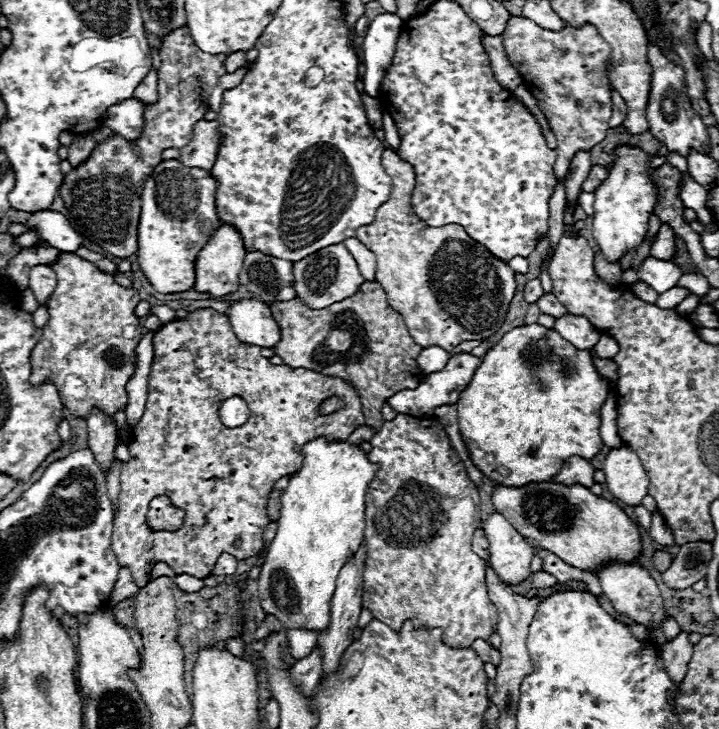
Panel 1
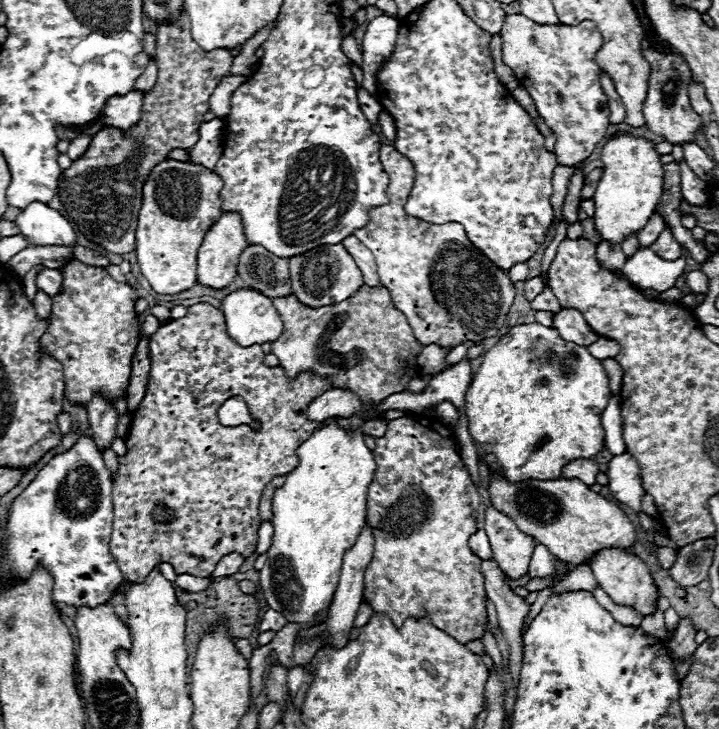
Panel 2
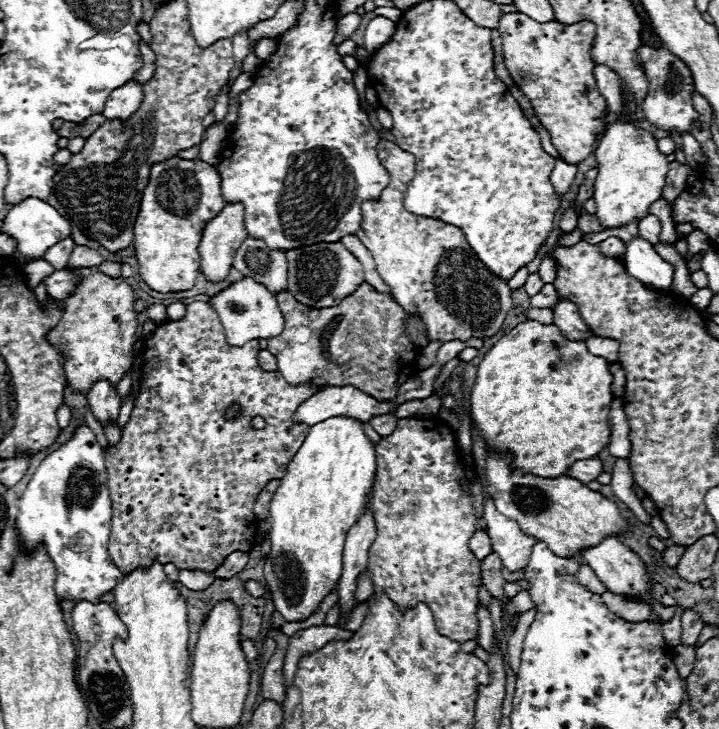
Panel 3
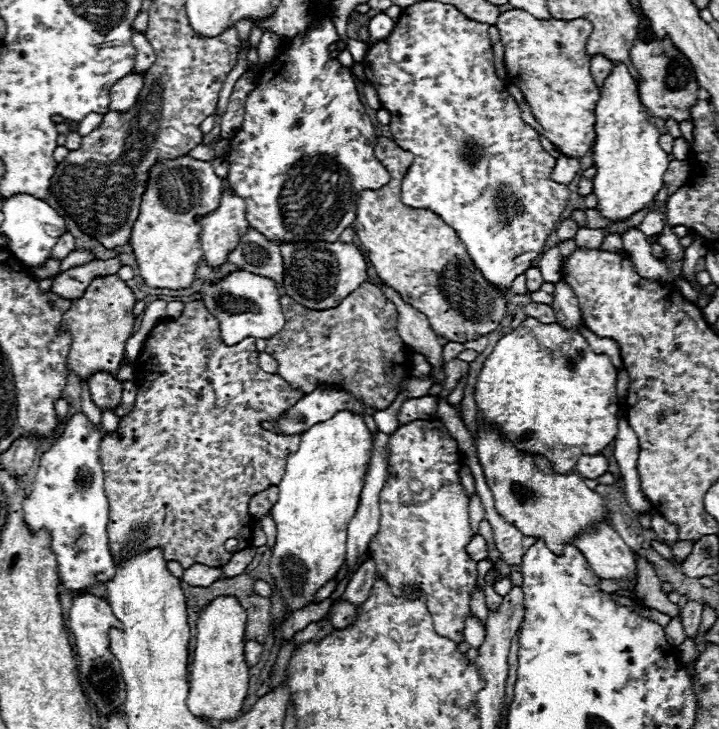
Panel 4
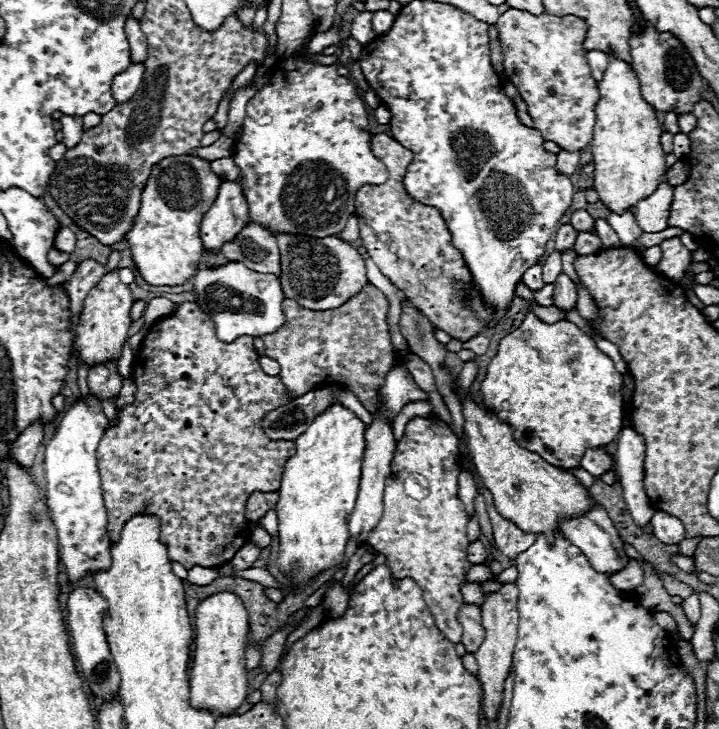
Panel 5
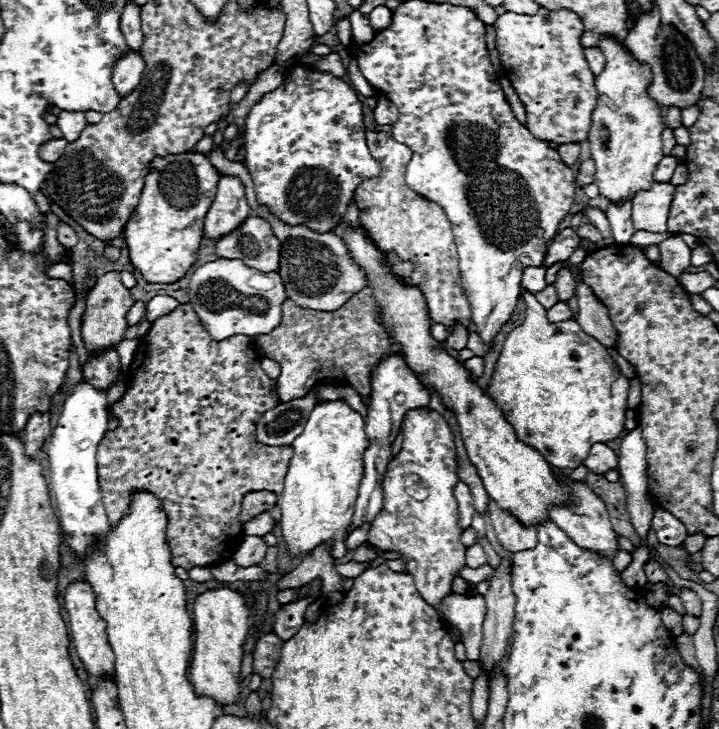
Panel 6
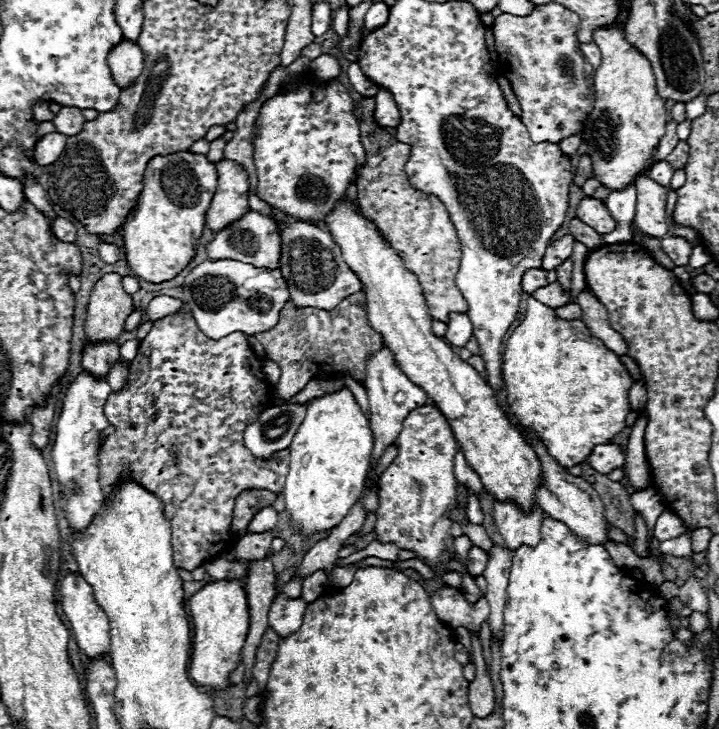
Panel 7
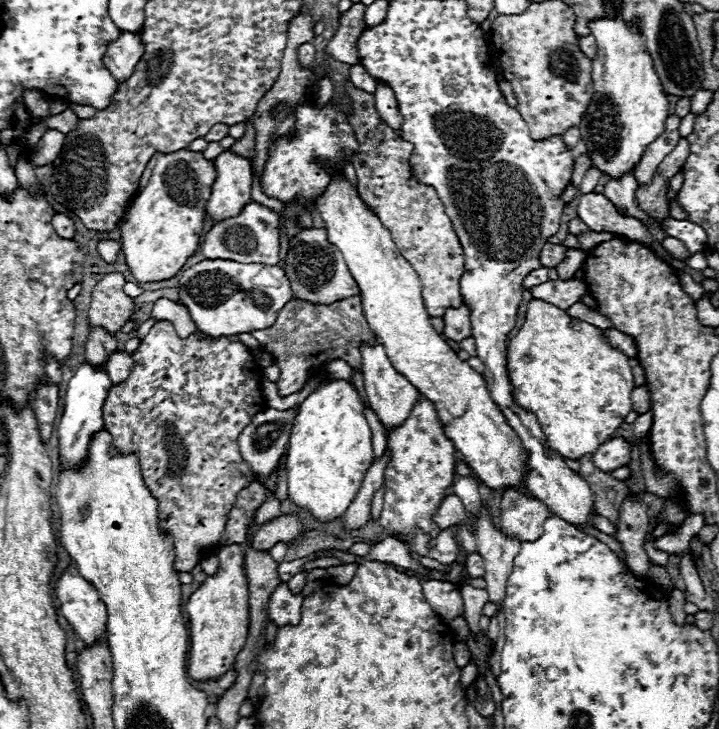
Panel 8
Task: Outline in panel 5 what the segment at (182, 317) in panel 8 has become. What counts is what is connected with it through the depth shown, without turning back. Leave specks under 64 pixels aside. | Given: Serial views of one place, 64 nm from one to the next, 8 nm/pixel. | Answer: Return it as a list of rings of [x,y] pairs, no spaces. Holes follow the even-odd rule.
[[[152,298],[148,304],[146,304],[146,310],[144,310],[144,326],[152,326],[156,320],[168,316],[172,312],[174,304],[168,300],[168,298]]]

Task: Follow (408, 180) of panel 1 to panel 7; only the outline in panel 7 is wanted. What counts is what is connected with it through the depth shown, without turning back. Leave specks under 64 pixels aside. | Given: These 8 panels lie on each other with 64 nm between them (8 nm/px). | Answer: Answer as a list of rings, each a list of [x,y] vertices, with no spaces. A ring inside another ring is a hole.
[[[362,96],[360,110],[360,142],[366,150],[366,164],[358,168],[358,204],[362,214],[372,218],[394,250],[404,258],[406,268],[412,270],[422,286],[428,312],[434,320],[448,322],[450,312],[468,312],[468,304],[456,288],[456,274],[460,268],[462,246],[456,236],[444,204],[432,196],[416,190],[406,176],[404,164],[410,158],[410,144],[396,140],[374,120],[374,98]]]

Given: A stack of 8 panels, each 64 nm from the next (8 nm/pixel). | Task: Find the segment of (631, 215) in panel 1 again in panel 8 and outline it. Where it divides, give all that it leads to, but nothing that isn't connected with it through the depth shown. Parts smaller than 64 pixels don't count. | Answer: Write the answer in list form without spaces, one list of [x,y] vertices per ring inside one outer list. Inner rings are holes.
[[[614,16],[596,18],[588,26],[596,38],[596,58],[592,58],[596,96],[590,100],[588,112],[580,122],[580,136],[592,164],[618,178],[636,168],[646,146],[664,132],[670,104],[638,26],[628,26],[626,20]]]

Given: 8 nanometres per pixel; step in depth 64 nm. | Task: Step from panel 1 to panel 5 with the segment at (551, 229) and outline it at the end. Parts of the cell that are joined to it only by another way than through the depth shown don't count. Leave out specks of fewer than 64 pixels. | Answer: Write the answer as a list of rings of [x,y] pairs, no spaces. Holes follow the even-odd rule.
[[[560,150],[558,152],[558,170],[562,170],[564,174],[572,176],[578,168],[578,162],[580,162],[580,152],[568,152],[568,150]]]

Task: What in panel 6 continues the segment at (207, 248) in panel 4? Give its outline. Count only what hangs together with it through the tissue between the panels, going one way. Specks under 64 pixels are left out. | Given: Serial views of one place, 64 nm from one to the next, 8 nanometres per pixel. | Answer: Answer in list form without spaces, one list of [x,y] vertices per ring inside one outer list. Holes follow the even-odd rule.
[[[220,174],[216,198],[204,218],[204,236],[212,240],[226,236],[232,232],[232,228],[238,228],[250,216],[250,212],[252,210],[246,202],[244,184],[240,178]]]

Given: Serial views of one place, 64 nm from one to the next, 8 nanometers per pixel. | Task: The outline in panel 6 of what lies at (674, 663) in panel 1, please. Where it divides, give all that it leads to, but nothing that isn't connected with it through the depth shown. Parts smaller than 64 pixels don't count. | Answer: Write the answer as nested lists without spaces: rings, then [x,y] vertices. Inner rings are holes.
[[[682,588],[677,596],[682,600],[682,604],[684,604],[684,608],[686,608],[688,614],[700,616],[700,612],[702,612],[702,600],[698,598],[698,594],[692,588]]]

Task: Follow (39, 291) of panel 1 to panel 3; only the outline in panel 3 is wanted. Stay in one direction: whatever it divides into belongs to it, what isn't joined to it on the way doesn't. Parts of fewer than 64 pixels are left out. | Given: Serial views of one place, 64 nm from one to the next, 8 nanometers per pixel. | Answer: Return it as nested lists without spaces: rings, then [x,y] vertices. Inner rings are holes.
[[[64,268],[64,270],[56,270],[52,276],[44,278],[44,284],[52,298],[64,300],[76,290],[76,286],[80,284],[80,276],[74,270]]]

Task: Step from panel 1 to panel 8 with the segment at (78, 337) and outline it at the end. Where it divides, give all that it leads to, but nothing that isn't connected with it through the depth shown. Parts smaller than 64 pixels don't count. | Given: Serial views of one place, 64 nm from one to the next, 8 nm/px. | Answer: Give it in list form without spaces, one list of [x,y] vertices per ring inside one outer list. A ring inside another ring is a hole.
[[[110,272],[110,274],[106,274],[94,286],[94,290],[92,290],[92,302],[90,302],[90,310],[88,310],[88,322],[90,322],[90,326],[102,326],[102,328],[106,328],[108,332],[114,334],[114,332],[118,332],[130,320],[130,316],[134,312],[134,302],[132,302],[130,296],[124,294],[124,290],[122,290],[124,284],[126,284],[126,280],[124,280],[124,276],[120,272]]]

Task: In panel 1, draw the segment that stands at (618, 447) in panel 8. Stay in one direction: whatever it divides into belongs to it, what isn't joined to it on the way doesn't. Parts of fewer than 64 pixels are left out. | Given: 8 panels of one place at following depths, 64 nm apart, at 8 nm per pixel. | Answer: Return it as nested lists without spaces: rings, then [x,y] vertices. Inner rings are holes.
[[[572,456],[564,462],[564,466],[560,468],[560,472],[552,478],[554,482],[560,484],[582,484],[586,488],[590,488],[594,484],[594,466],[578,456]]]

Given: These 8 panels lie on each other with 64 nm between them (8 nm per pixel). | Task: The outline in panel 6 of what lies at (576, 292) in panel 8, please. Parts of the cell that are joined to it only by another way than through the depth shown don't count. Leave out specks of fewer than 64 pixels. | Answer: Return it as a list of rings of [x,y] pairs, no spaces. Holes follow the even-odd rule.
[[[548,284],[544,290],[536,292],[534,296],[536,296],[536,300],[538,300],[546,310],[550,310],[554,304],[558,304],[558,302],[560,302],[560,300],[558,300],[558,292],[556,292],[556,286],[554,286],[554,284]]]

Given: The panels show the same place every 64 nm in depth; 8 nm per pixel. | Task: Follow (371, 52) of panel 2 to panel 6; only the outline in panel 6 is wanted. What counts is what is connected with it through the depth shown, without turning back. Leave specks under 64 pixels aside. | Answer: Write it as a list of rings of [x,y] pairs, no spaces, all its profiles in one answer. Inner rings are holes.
[[[376,6],[370,14],[368,14],[368,20],[370,20],[370,26],[380,32],[384,30],[390,22],[392,22],[392,10],[386,8],[386,6]]]

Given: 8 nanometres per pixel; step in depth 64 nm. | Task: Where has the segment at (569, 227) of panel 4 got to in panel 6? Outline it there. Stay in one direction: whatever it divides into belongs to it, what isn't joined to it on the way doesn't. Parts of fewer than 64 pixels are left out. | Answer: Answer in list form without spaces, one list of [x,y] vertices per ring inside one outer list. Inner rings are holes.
[[[572,228],[562,230],[560,234],[556,234],[556,238],[552,240],[548,252],[546,252],[546,260],[544,260],[544,268],[556,264],[556,262],[564,262],[572,256],[572,252],[578,248],[580,238],[576,236],[576,232]]]

